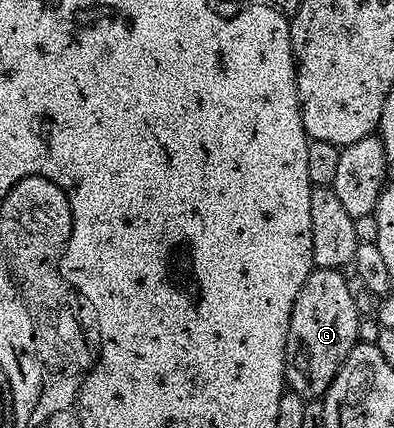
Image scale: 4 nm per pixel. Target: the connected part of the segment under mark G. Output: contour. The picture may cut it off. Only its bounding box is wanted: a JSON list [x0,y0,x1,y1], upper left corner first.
[286,268,360,398]

